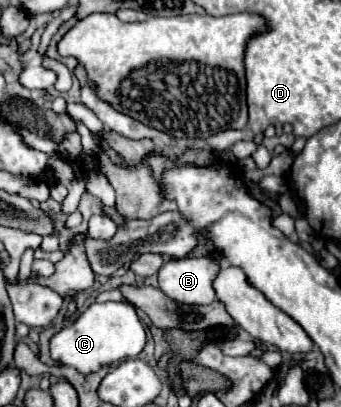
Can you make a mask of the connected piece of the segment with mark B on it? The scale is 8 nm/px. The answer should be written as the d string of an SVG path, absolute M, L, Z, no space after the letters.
M179 258L169 260L159 270L159 288L179 304L209 304L215 302L211 286L219 272L219 264L209 258Z

